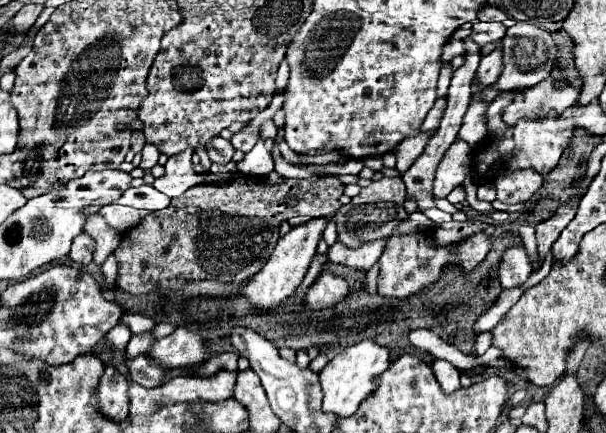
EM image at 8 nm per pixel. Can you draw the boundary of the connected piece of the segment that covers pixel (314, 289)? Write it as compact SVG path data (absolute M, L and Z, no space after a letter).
M323 269L321 275L311 283L307 289L303 305L313 311L321 311L327 307L335 307L337 303L343 303L349 297L349 283L347 279L335 275L329 269Z

